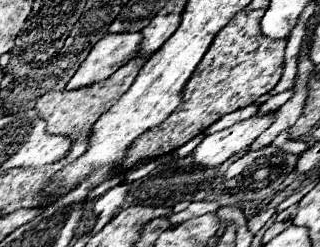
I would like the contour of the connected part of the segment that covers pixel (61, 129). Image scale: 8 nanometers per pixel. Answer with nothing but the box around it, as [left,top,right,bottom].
[35,57,149,157]

